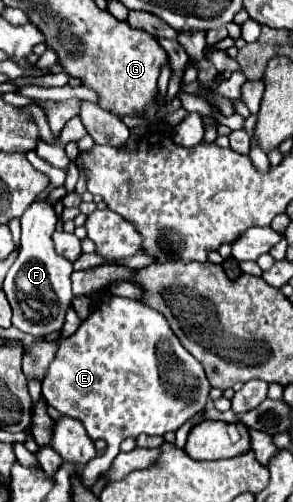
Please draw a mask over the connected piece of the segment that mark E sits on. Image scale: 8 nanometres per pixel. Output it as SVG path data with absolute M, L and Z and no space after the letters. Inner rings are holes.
M109 296L109 302L99 302L95 310L89 314L89 318L81 322L77 332L61 340L57 358L49 366L43 380L43 396L53 408L57 408L63 416L79 418L93 440L103 438L107 442L105 456L97 456L91 462L87 462L85 468L81 468L85 486L91 486L99 478L99 474L103 474L111 466L113 458L117 456L119 444L125 438L137 438L139 434L163 436L165 432L175 432L193 414L203 410L203 406L207 404L209 390L211 386L205 378L203 366L183 348L183 344L171 330L167 318L163 318L163 314L151 310L139 300L121 296ZM169 368L181 368L183 374L187 378L195 378L195 382L165 380Z

